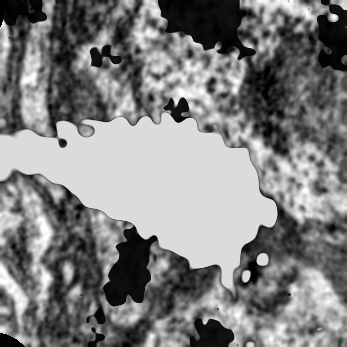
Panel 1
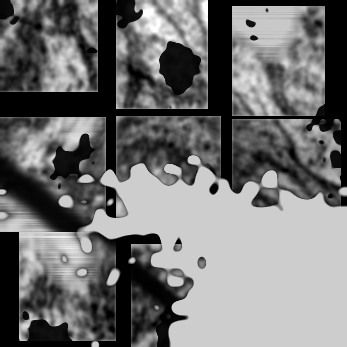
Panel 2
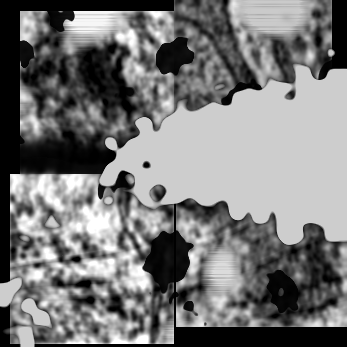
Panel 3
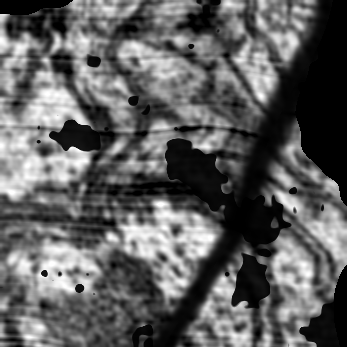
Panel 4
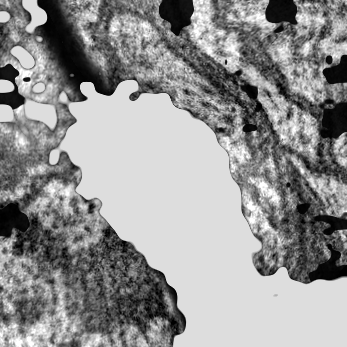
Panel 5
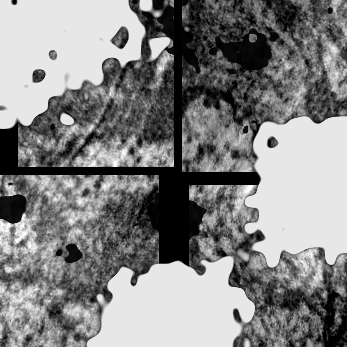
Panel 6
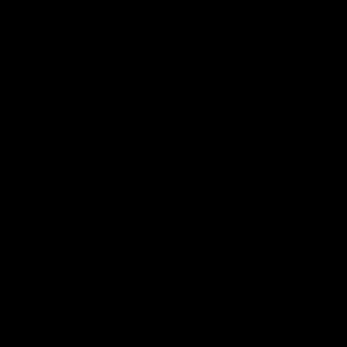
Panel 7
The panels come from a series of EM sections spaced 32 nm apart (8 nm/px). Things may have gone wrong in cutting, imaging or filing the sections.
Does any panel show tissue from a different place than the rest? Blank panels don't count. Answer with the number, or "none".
none

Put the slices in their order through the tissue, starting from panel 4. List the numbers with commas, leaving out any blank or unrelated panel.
4, 2, 3, 5, 6, 1

